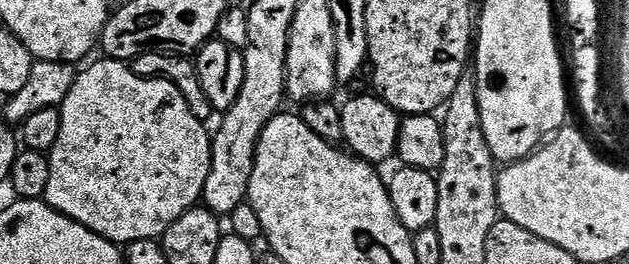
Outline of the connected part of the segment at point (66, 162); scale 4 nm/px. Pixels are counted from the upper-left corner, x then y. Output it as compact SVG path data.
M90 61L84 67L86 70L82 69L78 73L71 92L67 92L67 100L63 100L63 104L59 107L62 128L59 129L58 140L56 140L52 150L48 152L49 163L51 164L51 180L47 180L47 192L44 201L48 202L52 210L58 210L63 216L83 224L91 232L103 236L107 241L114 244L128 244L148 238L157 240L167 232L167 228L171 228L171 224L175 224L175 220L179 220L179 216L183 216L183 212L192 210L202 201L207 176L211 172L211 156L213 155L211 130L206 123L200 122L195 116L195 112L191 112L187 100L183 100L179 88L175 88L175 84L171 84L165 78L143 78L139 74L134 74L124 62L100 61Z

